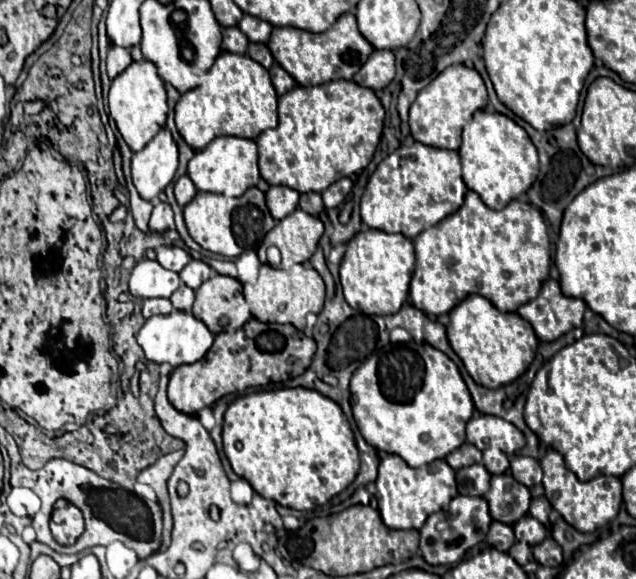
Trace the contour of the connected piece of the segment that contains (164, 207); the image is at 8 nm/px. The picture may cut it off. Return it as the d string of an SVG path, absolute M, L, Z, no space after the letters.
M159 202L155 208L153 208L153 214L151 214L151 220L149 220L149 230L151 234L161 234L165 230L173 230L175 224L173 224L173 210L167 202Z

